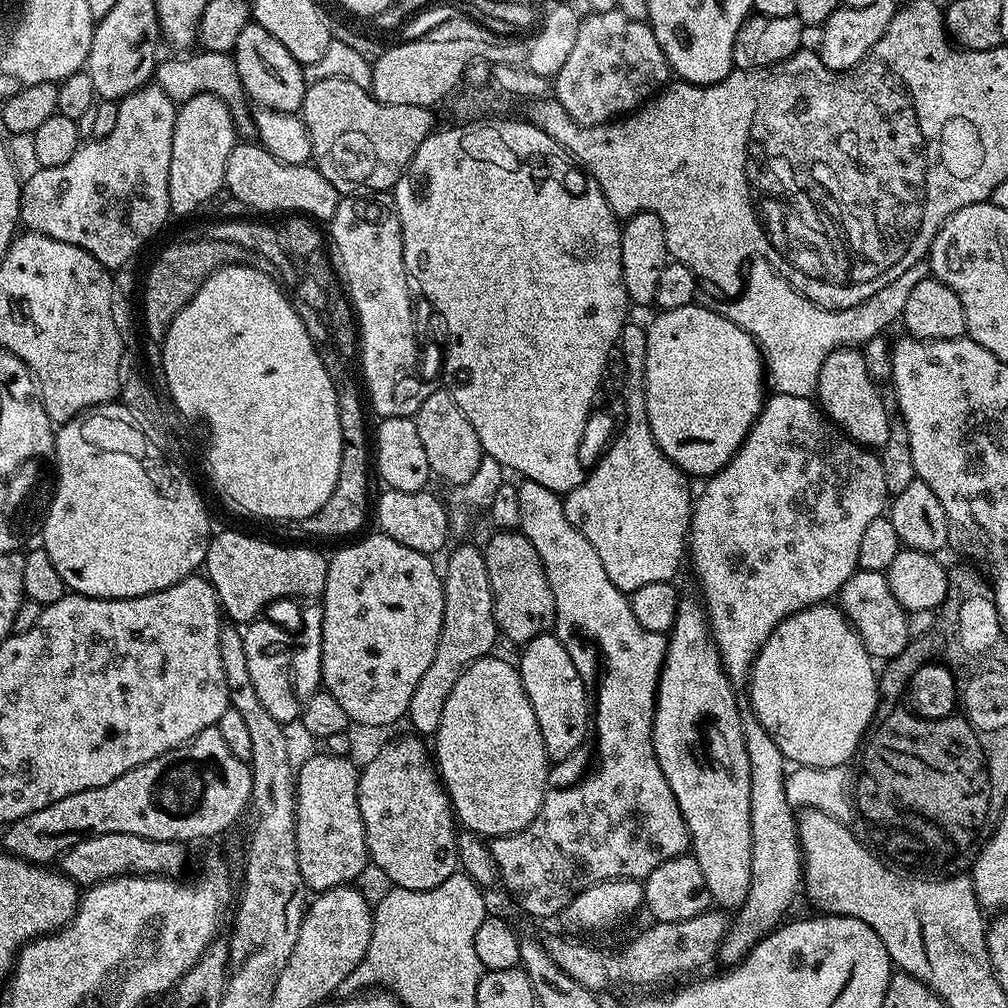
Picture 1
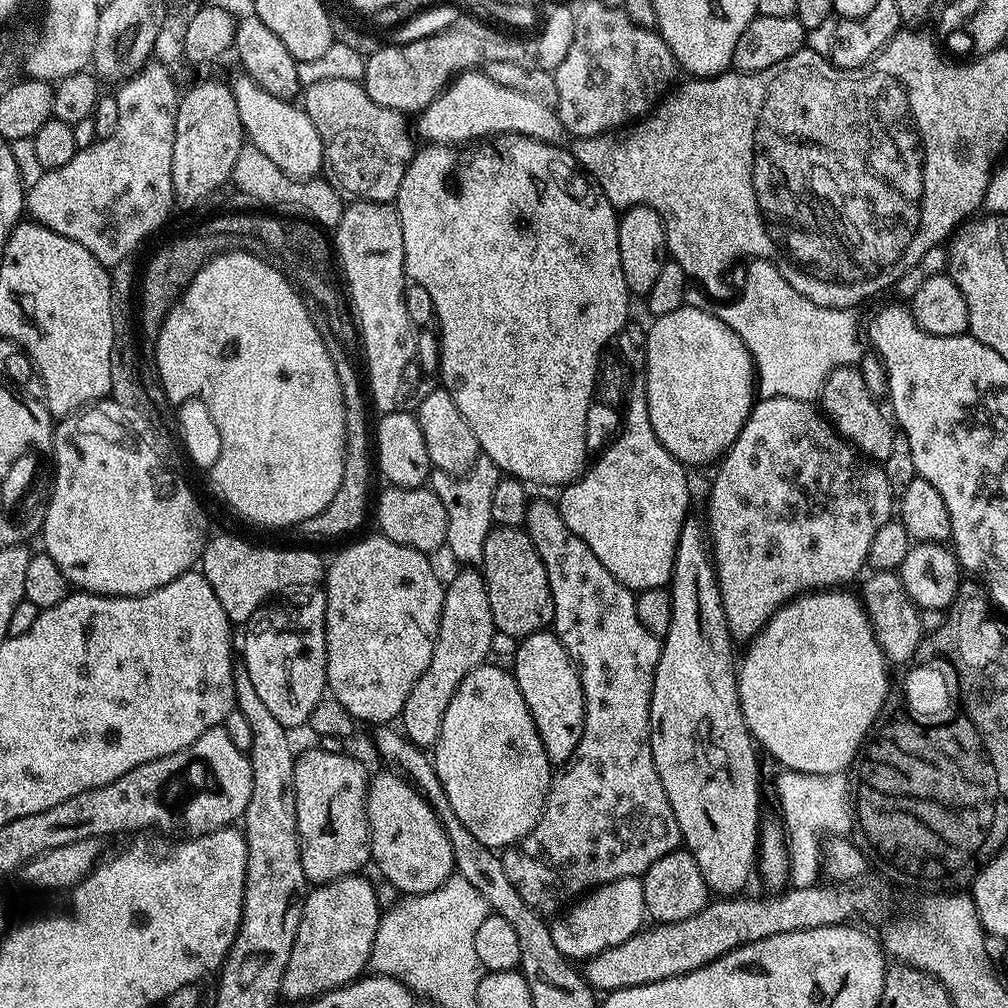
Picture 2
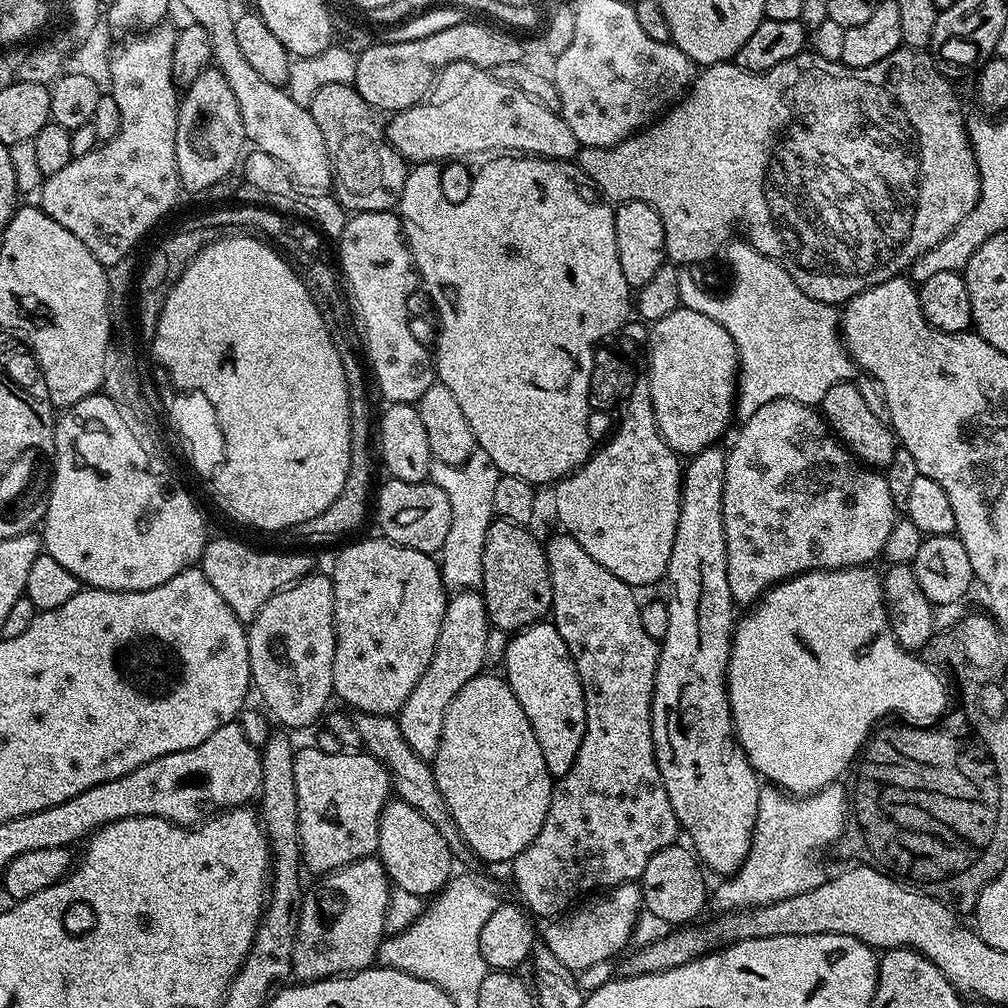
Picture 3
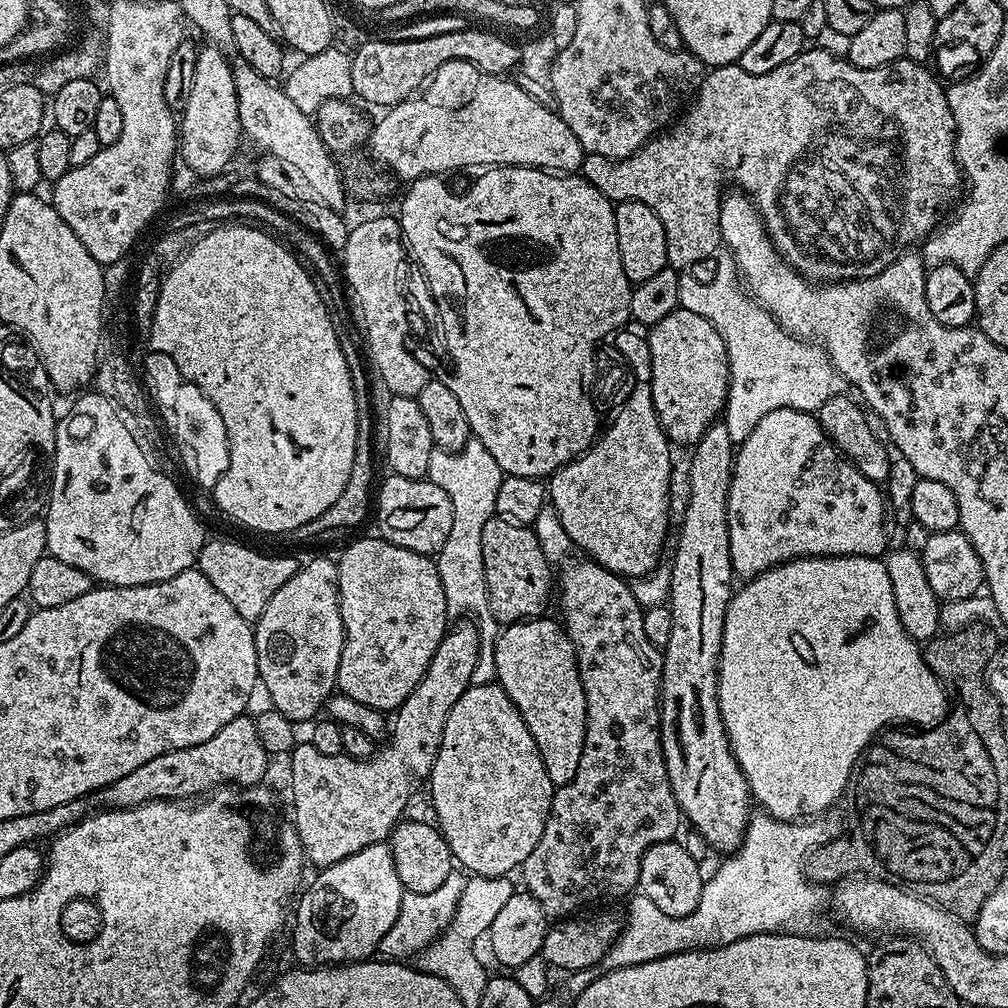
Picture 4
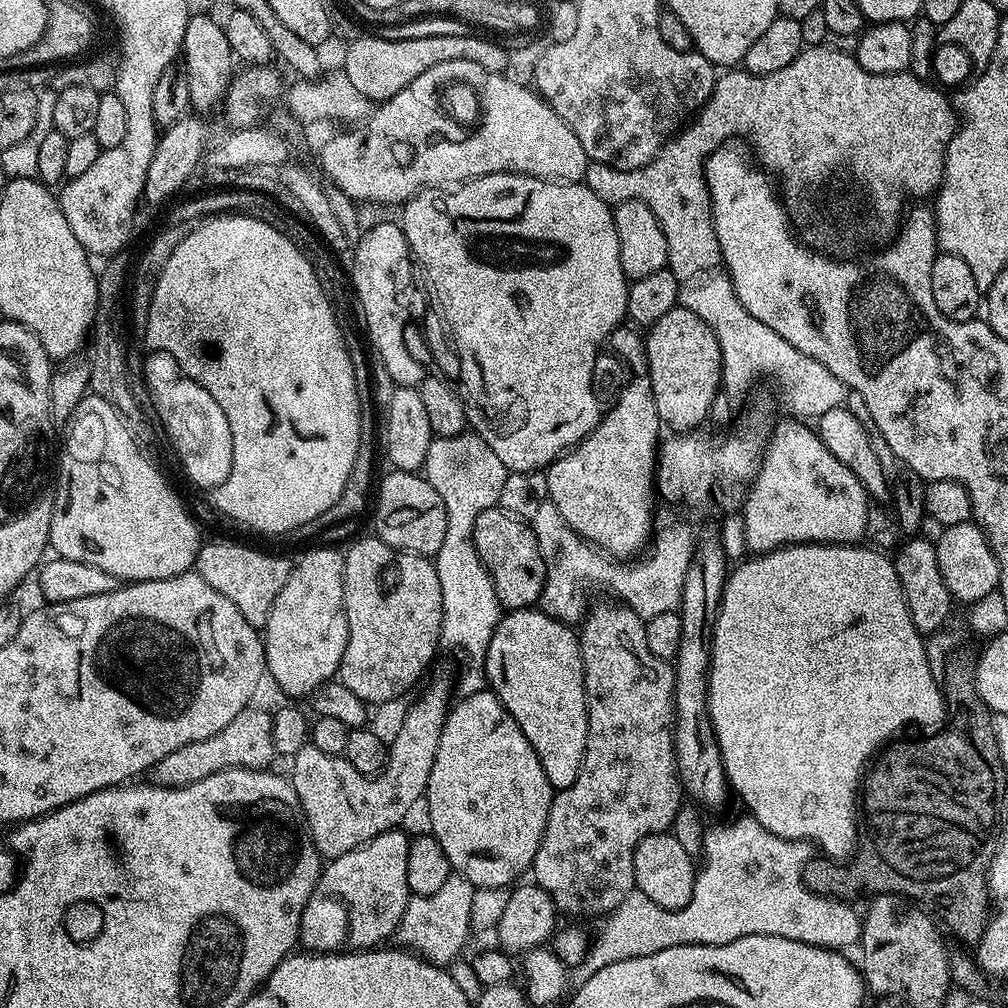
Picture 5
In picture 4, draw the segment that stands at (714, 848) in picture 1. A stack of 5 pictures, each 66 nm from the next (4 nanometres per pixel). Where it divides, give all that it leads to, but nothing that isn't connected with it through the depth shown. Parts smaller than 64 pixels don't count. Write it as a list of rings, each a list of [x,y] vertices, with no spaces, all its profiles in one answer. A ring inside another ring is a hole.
[[[722,420],[711,424],[702,439],[693,447],[688,466],[688,498],[676,544],[676,554],[670,563],[671,590],[668,607],[674,618],[667,646],[662,650],[663,666],[660,679],[660,741],[666,762],[666,774],[674,790],[676,805],[683,819],[696,827],[696,832],[720,854],[731,854],[744,841],[744,831],[754,812],[754,801],[748,783],[738,766],[728,741],[718,706],[718,670],[725,614],[734,591],[734,573],[730,562],[728,528],[728,492],[732,481],[734,442]]]

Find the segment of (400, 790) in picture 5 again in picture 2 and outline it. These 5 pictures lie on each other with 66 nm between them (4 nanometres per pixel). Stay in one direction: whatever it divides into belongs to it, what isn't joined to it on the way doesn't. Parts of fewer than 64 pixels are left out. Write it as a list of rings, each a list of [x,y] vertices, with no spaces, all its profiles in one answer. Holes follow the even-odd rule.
[[[472,566],[460,571],[464,572],[458,573],[452,581],[447,581],[430,666],[426,666],[422,678],[414,682],[414,690],[410,690],[410,698],[406,698],[402,713],[404,735],[425,750],[435,745],[442,730],[442,718],[446,718],[446,706],[450,706],[450,698],[454,698],[462,678],[466,678],[470,670],[489,659],[488,651],[492,648],[492,639],[497,639],[498,636],[496,623],[490,614],[490,598],[483,571]],[[318,746],[296,756],[294,790],[302,870],[313,885],[355,876],[370,860],[368,790],[370,771],[347,751],[327,752]]]

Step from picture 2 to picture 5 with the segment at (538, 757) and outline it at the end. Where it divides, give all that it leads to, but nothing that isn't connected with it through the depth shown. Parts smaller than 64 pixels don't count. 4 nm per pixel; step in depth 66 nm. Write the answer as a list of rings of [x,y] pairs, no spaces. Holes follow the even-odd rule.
[[[475,692],[449,707],[426,801],[431,835],[442,846],[453,873],[460,873],[476,888],[515,885],[531,869],[553,795],[534,746],[495,692]]]

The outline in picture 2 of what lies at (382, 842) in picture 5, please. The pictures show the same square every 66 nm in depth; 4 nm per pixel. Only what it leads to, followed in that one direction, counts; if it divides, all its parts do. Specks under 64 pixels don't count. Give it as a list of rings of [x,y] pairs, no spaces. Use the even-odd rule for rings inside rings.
[[[364,874],[343,876],[315,885],[304,898],[298,934],[294,938],[294,950],[290,950],[290,962],[286,962],[286,974],[282,974],[280,996],[297,1002],[315,1000],[317,996],[333,992],[335,988],[344,988],[353,980],[361,979],[372,958],[374,938],[378,934],[381,915],[382,907],[376,897],[376,884],[368,881]]]

